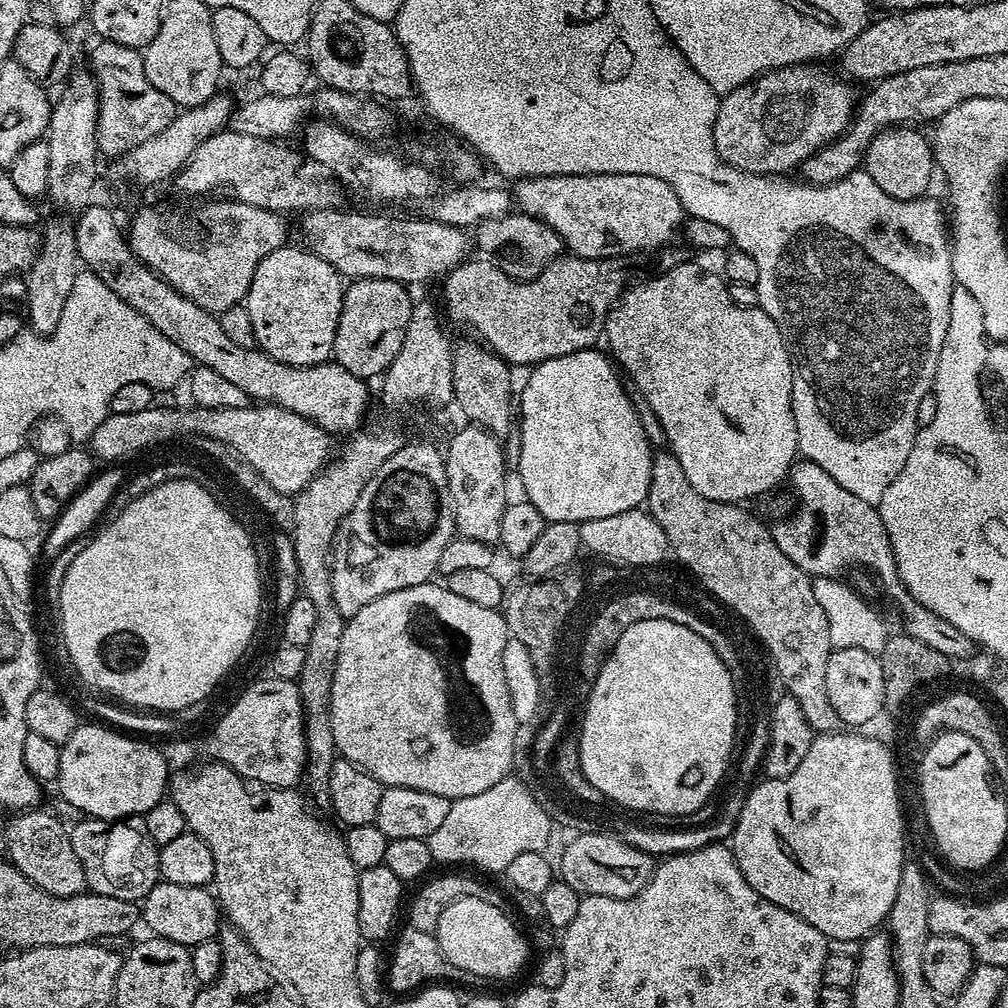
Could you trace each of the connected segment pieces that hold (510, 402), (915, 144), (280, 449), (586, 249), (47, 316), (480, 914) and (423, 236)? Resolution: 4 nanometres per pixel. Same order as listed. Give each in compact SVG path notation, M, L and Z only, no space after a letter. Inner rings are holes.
M468 338L461 344L457 343L452 350L454 358L454 378L452 391L455 403L469 417L471 423L480 425L487 432L503 438L514 421L514 388L508 381L509 365L504 363L502 357L485 348L475 339Z
M912 126L885 128L864 151L862 168L878 186L878 190L890 194L890 198L921 199L932 184L932 172L934 176L934 157L929 137L925 133L923 136L920 130Z
M267 402L247 408L158 408L151 406L137 413L113 411L94 430L90 448L97 457L105 456L108 462L124 462L155 444L176 440L179 436L205 436L234 449L274 490L295 494L303 490L329 463L333 437L314 422ZM100 455L100 456L99 456ZM329 455L329 456L328 456ZM116 459L116 460L112 460Z
M590 174L589 176L535 176L534 178L526 178L525 180L515 181L516 200L514 196L514 204L516 204L521 213L526 216L533 216L542 222L546 222L546 226L550 226L559 234L563 247L567 249L571 255L581 256L582 258L590 258L591 260L601 260L602 258L614 258L615 256L625 256L626 254L651 254L658 248L667 248L673 243L672 240L681 231L682 225L686 220L686 213L682 202L678 202L678 194L674 194L674 190L666 182L662 182L662 178L654 178L650 174Z
M48 224L42 228L42 243L38 258L26 273L26 290L28 291L28 318L27 323L31 331L47 334L53 332L62 318L62 310L66 310L66 298L74 290L74 278L82 270L82 261L76 245L76 229L69 224Z
M478 898L450 902L450 906L442 910L442 918L438 918L434 933L438 946L442 946L442 954L446 954L454 966L479 976L481 981L503 982L518 975L528 956L528 944L516 929L515 922L502 909L500 904L491 904Z
M343 207L313 208L303 213L299 220L307 251L330 262L330 266L334 266L334 270L349 281L386 278L390 282L398 282L405 286L424 284L427 280L439 281L469 259L470 236L463 228L455 228L431 218L415 220L412 216L375 216L372 212L344 211Z

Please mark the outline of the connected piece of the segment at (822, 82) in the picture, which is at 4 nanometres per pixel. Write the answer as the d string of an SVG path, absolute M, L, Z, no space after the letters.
M809 62L770 68L749 84L723 93L719 97L720 105L717 108L715 105L710 120L717 154L730 166L743 172L752 172L756 176L779 176L791 173L788 172L791 168L799 169L806 158L841 136L852 123L858 107L858 92L856 96L852 89L855 87L847 79L841 78L835 71L827 72L823 66L820 62Z

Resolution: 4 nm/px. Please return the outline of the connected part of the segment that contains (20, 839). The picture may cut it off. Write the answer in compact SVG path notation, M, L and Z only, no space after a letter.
M35 808L15 813L7 826L7 857L32 884L55 897L80 896L87 891L82 864L70 842L67 827L54 816Z

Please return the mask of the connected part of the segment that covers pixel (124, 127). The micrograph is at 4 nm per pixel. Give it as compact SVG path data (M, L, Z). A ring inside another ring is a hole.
M97 39L95 43L90 71L96 81L96 95L100 97L96 146L101 157L123 158L134 146L142 146L142 142L154 138L154 134L162 134L178 115L178 106L146 78L141 49L109 40Z

